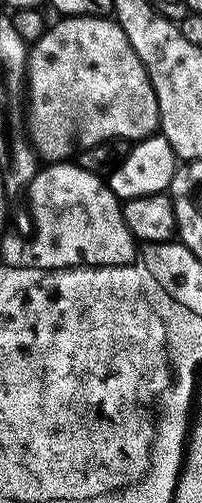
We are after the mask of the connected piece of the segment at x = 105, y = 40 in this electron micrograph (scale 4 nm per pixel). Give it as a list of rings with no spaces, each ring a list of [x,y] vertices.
[[[68,16],[56,21],[29,48],[34,55],[29,79],[34,81],[34,129],[43,153],[63,162],[77,150],[106,145],[106,140],[136,142],[152,135],[159,128],[157,98],[137,50],[125,38],[125,30],[114,19],[101,16]]]

